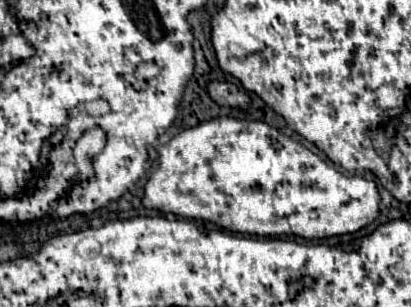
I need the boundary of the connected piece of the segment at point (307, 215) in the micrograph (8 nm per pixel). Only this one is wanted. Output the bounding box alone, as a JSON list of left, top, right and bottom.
[143,118,379,238]

